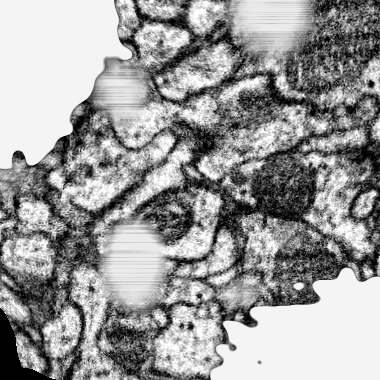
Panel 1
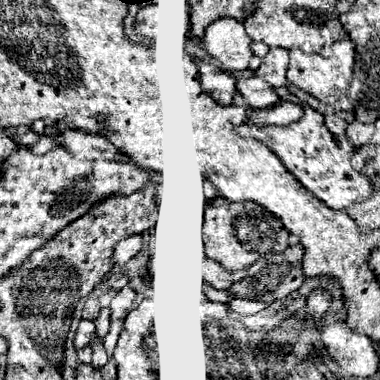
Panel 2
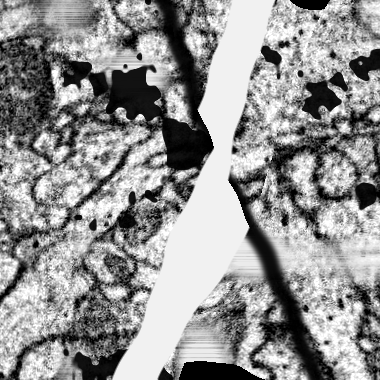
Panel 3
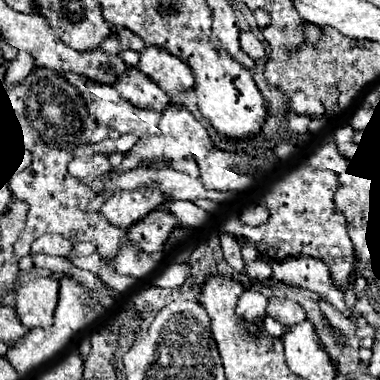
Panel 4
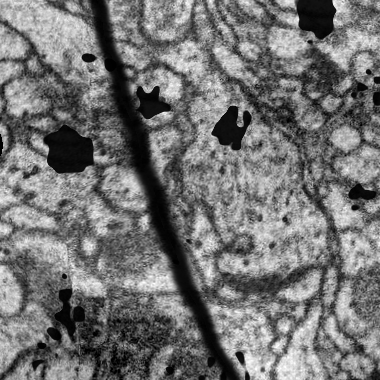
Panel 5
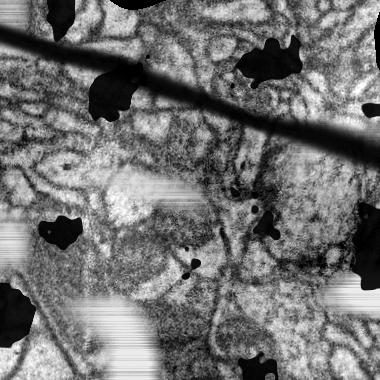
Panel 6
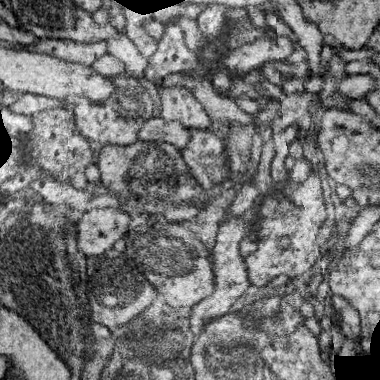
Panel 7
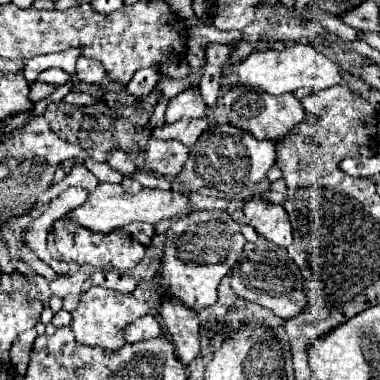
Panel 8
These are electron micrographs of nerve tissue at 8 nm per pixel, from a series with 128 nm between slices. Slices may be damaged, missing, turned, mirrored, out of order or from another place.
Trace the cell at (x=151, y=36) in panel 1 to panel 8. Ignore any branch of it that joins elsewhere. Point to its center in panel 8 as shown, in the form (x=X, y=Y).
(x=188, y=104)

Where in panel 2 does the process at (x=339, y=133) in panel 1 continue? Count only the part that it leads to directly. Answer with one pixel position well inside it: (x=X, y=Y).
(x=78, y=144)

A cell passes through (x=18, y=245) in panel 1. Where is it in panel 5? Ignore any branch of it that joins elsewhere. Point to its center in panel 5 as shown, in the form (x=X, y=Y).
(x=2, y=289)

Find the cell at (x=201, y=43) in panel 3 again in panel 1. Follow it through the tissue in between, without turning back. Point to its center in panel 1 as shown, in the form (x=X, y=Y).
(x=207, y=14)

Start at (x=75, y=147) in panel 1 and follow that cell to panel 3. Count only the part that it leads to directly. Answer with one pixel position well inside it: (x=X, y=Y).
(x=100, y=148)

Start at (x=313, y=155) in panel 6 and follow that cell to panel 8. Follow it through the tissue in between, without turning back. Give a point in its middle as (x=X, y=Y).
(x=118, y=251)

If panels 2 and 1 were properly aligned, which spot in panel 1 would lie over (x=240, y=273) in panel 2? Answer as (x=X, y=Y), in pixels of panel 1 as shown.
(x=169, y=269)

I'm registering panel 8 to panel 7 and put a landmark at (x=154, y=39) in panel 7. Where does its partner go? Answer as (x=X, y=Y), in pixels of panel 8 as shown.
(x=221, y=24)

